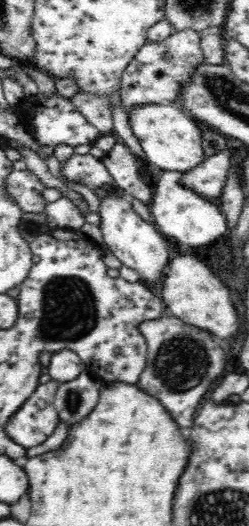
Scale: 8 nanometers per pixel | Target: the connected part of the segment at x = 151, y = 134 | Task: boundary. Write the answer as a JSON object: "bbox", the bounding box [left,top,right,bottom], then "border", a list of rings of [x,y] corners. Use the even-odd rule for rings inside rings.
{"bbox":[127,103,204,172],"border":[[[171,103],[136,105],[127,114],[133,135],[139,140],[150,164],[162,170],[188,172],[204,161],[201,129]]]}

